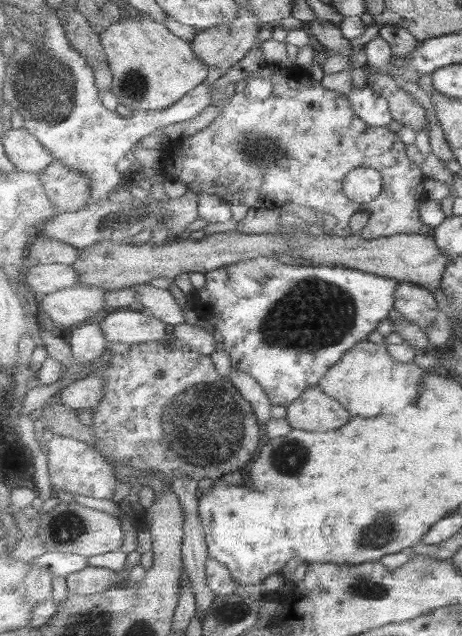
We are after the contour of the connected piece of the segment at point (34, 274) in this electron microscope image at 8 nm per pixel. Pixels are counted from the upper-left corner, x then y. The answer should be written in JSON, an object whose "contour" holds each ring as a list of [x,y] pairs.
{"contour":[[[50,263],[47,265],[33,266],[28,270],[26,274],[26,282],[18,282],[20,284],[28,284],[27,288],[30,288],[31,292],[38,298],[40,295],[50,295],[54,292],[59,292],[63,289],[76,287],[80,285],[80,277],[73,266],[66,264]]]}

